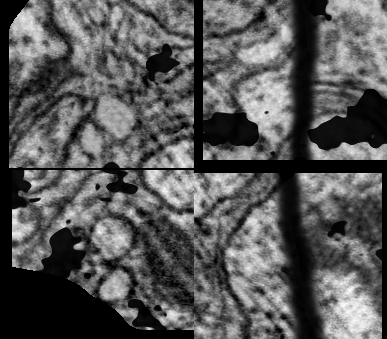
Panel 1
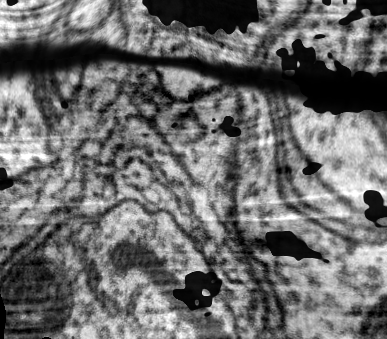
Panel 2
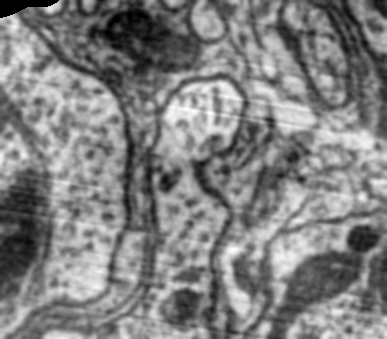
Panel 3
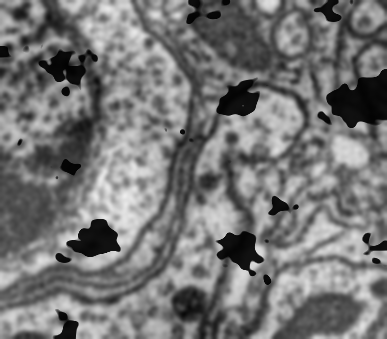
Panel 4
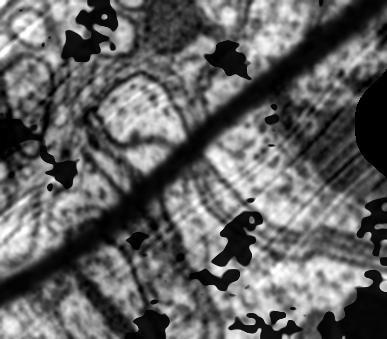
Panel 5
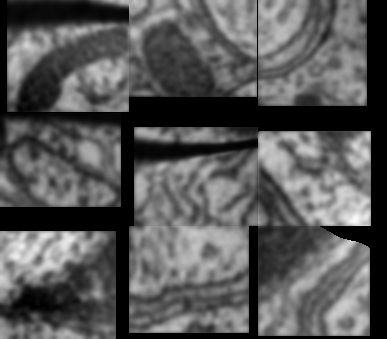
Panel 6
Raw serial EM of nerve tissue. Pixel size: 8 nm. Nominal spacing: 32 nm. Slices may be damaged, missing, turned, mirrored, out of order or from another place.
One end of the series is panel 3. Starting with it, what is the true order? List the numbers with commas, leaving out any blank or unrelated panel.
3, 1, 4, 6, 2, 5

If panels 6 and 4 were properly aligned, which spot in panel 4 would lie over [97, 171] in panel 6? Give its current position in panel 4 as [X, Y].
[365, 128]

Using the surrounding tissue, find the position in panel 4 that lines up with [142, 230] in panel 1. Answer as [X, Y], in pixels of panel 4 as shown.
[275, 53]

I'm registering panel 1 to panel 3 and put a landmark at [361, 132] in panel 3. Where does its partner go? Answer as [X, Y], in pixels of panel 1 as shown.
[75, 62]

